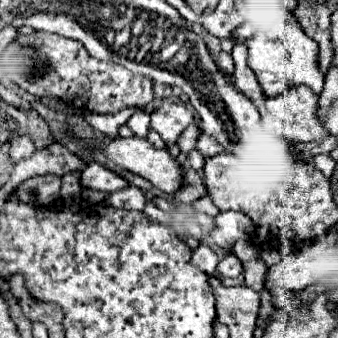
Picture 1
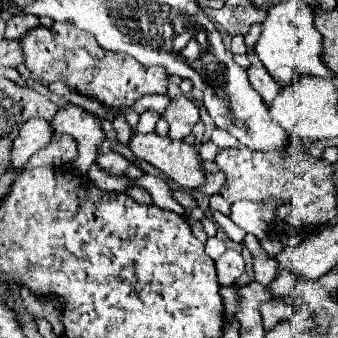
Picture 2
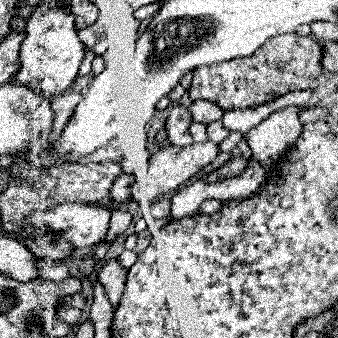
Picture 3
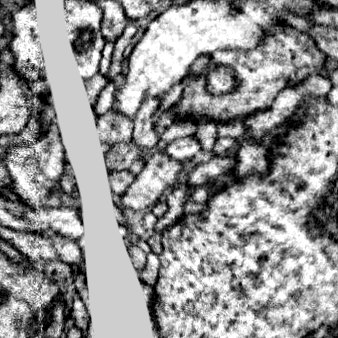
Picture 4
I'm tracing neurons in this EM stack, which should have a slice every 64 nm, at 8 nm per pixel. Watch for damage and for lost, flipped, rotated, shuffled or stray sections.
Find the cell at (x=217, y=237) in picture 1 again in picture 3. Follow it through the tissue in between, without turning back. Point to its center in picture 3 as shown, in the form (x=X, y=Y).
(x=84, y=225)

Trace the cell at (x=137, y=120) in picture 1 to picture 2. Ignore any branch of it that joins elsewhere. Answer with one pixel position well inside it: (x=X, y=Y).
(x=146, y=120)

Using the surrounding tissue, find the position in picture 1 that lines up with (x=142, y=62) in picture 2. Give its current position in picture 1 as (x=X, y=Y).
(x=131, y=71)

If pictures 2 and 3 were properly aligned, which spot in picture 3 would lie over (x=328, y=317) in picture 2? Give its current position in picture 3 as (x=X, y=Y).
(x=14, y=325)

